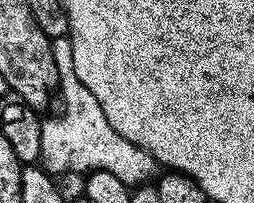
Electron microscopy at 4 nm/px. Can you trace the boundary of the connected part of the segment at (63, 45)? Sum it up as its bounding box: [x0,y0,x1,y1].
[40,37,157,187]

